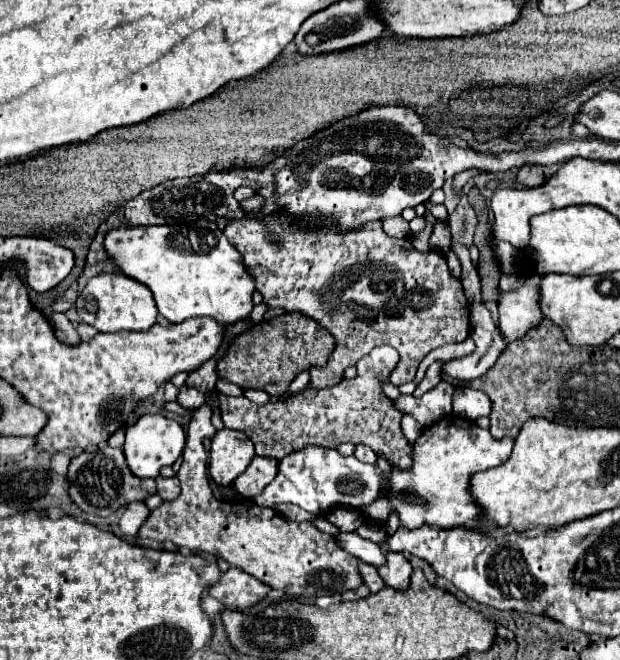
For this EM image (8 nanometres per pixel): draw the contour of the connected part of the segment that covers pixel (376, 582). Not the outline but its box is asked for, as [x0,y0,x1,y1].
[360,562,384,594]

